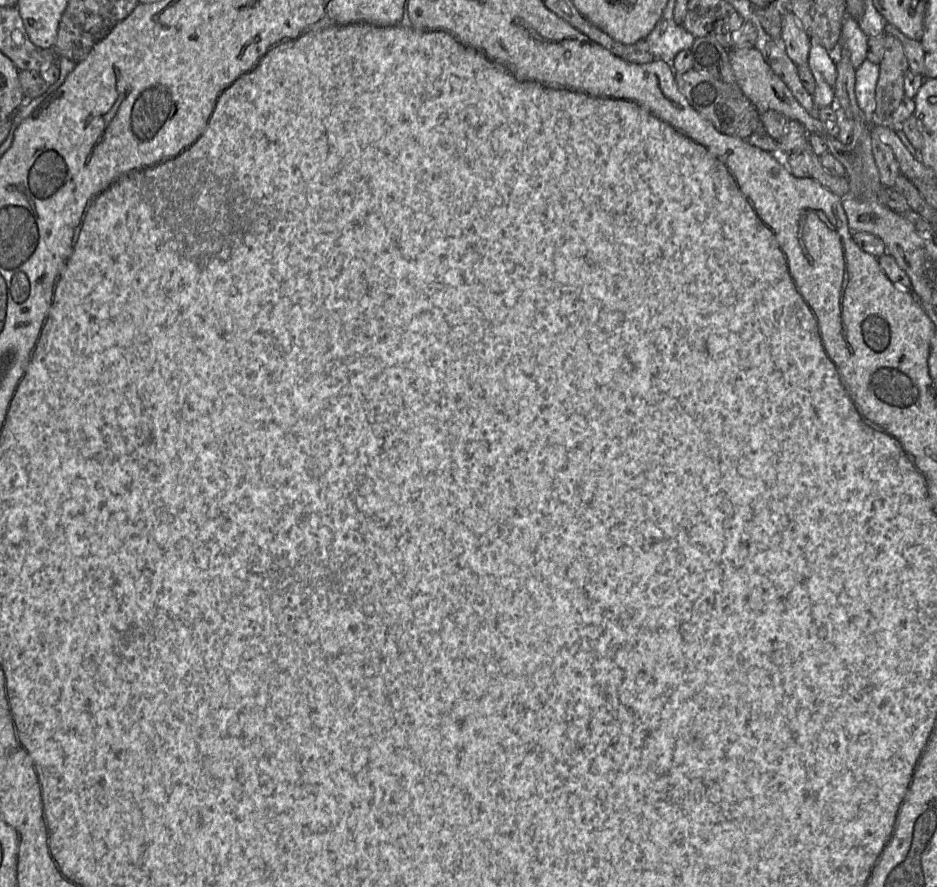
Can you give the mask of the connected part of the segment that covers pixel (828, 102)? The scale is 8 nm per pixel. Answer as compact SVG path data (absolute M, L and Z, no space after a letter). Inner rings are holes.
M810 39L808 65L815 80L815 91L812 95L815 109L831 106L835 101L835 83L837 69L835 55L824 46Z

